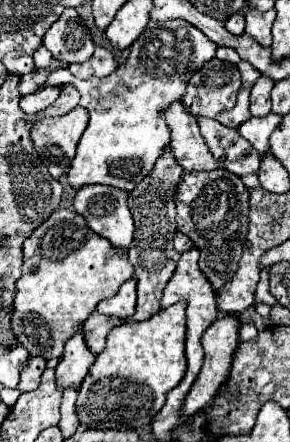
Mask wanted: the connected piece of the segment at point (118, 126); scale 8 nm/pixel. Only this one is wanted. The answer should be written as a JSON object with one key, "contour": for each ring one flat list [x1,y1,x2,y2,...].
{"contour":[[150,20,144,32,134,40,126,62,110,76,90,80,74,78,72,84,82,96,80,106,88,110,90,120,68,172,70,186,104,184,104,178,108,178,106,184,130,190,150,174,154,162,170,144,170,130,162,112,182,98,190,76,212,60,214,54,216,44,190,22,168,20,160,24]]}

